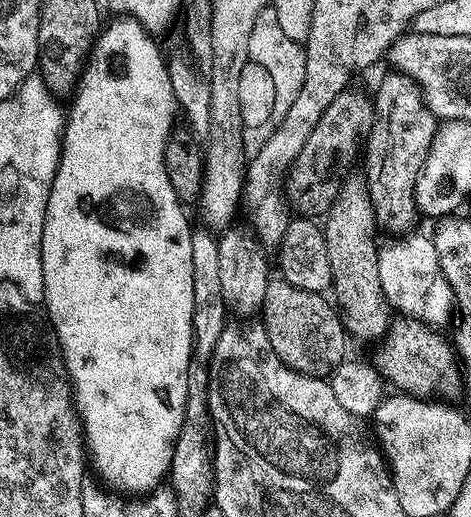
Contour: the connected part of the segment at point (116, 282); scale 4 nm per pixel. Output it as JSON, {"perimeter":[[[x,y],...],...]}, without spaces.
{"perimeter":[[[115,18],[111,25],[104,27],[96,36],[94,43],[91,46],[89,55],[82,65],[78,81],[73,89],[73,97],[75,101],[72,102],[71,108],[66,109],[65,123],[63,126],[63,148],[59,152],[59,165],[57,166],[57,174],[53,178],[53,190],[49,190],[49,206],[45,210],[45,226],[41,234],[41,270],[45,274],[45,290],[43,291],[43,298],[45,301],[45,315],[51,322],[51,327],[55,329],[59,345],[63,351],[63,357],[67,363],[67,373],[71,375],[71,382],[75,389],[76,407],[79,410],[80,416],[84,420],[85,443],[89,449],[90,455],[95,458],[99,464],[100,472],[109,480],[116,489],[126,490],[131,494],[141,494],[157,488],[162,480],[159,480],[168,475],[171,470],[171,459],[173,458],[173,446],[177,434],[183,425],[185,418],[185,402],[187,401],[187,375],[189,374],[189,362],[191,361],[191,323],[193,322],[193,250],[191,249],[191,233],[193,231],[192,225],[187,225],[187,216],[185,205],[183,201],[177,198],[177,194],[173,190],[173,182],[169,182],[169,174],[165,170],[165,146],[167,145],[167,137],[171,135],[175,124],[175,112],[177,116],[177,105],[175,103],[175,95],[173,94],[173,82],[169,82],[169,70],[167,69],[167,61],[165,59],[165,52],[162,47],[158,48],[155,45],[156,37],[148,32],[138,20],[134,18]]]}

